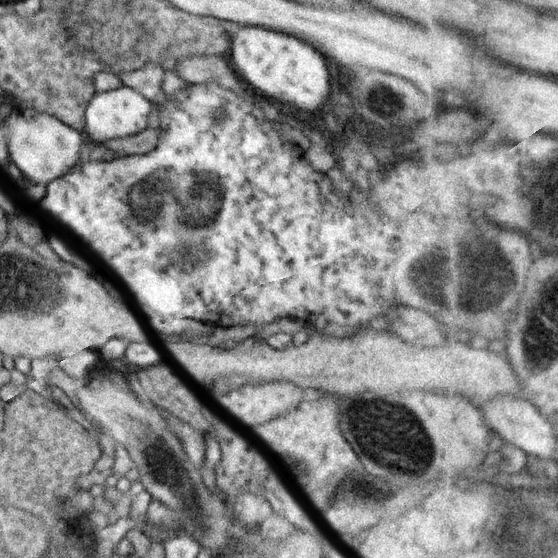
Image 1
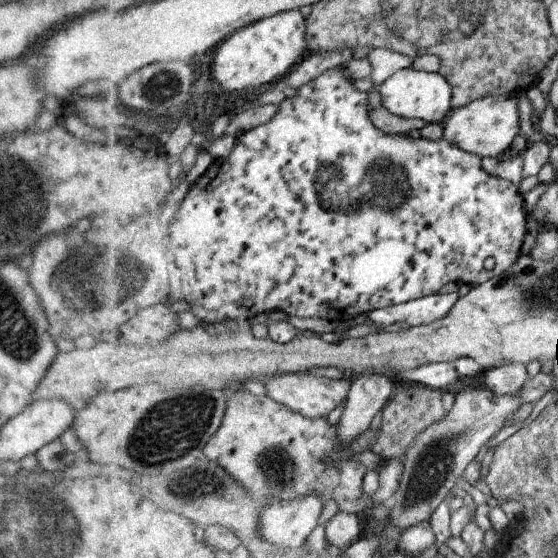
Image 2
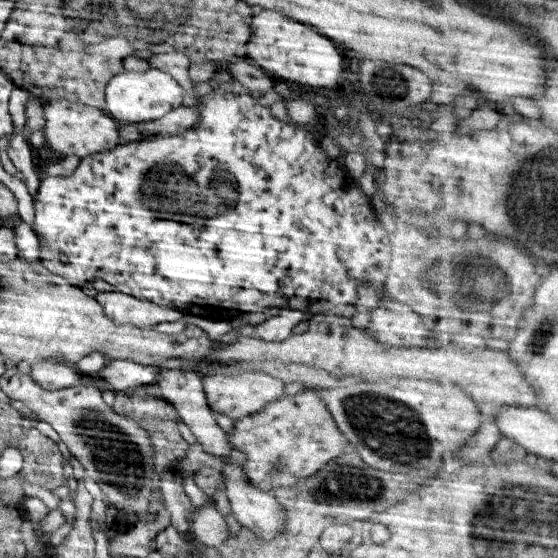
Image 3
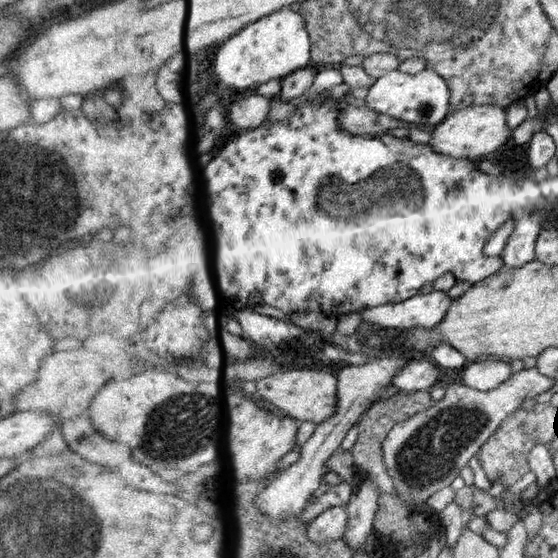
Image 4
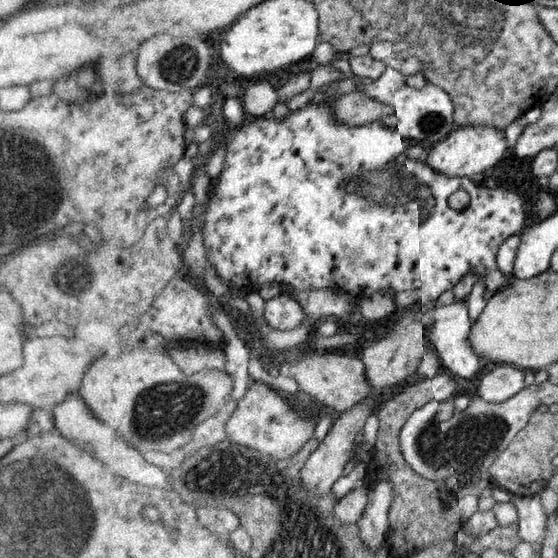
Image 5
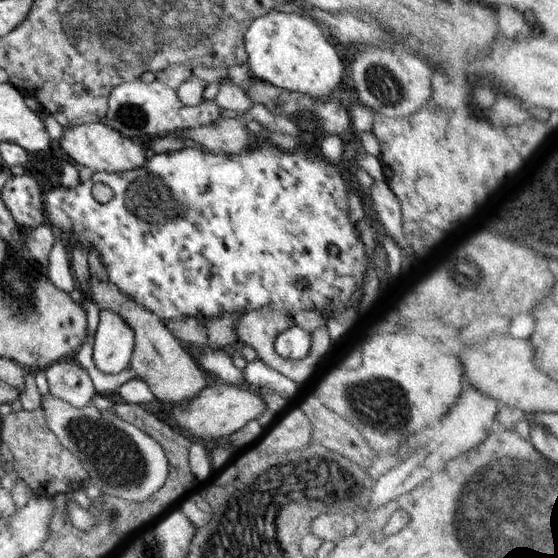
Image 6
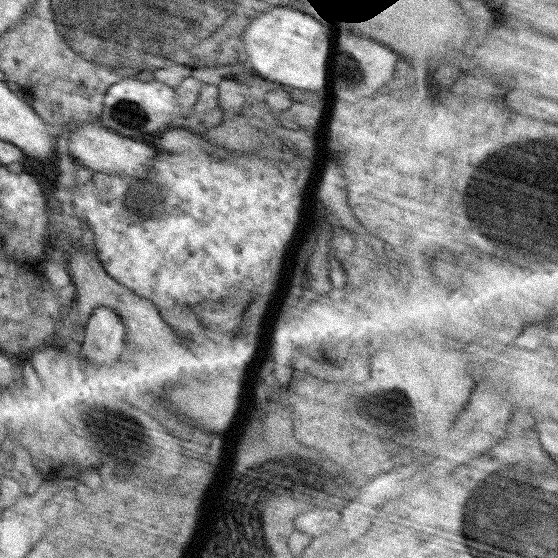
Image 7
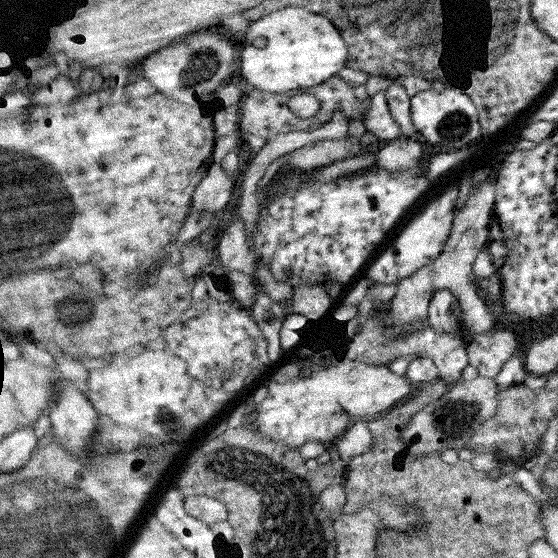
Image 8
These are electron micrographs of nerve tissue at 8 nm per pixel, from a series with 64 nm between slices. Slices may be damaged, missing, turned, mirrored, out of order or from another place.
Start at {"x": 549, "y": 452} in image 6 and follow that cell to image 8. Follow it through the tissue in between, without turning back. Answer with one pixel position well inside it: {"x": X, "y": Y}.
{"x": 11, "y": 452}

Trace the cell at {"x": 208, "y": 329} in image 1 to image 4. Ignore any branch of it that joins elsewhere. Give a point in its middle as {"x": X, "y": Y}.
{"x": 421, "y": 311}

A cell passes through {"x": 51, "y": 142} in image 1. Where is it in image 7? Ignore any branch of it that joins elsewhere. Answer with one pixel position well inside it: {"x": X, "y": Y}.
{"x": 99, "y": 149}

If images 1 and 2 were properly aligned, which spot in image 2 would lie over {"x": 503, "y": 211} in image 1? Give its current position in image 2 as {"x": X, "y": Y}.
{"x": 62, "y": 213}

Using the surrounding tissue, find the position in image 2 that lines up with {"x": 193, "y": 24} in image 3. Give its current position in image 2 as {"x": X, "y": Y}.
{"x": 364, "y": 24}

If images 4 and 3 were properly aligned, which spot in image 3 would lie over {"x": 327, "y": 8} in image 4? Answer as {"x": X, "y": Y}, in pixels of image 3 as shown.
{"x": 225, "y": 9}

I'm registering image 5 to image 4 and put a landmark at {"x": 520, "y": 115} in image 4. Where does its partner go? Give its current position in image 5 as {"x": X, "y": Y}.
{"x": 521, "y": 129}

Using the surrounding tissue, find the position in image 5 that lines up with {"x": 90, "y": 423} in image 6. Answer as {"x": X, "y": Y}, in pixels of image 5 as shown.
{"x": 482, "y": 421}

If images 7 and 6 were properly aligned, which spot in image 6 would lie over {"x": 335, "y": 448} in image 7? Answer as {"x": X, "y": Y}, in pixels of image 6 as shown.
{"x": 342, "y": 446}

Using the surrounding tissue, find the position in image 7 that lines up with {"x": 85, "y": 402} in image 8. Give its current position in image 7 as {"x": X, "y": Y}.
{"x": 478, "y": 386}

